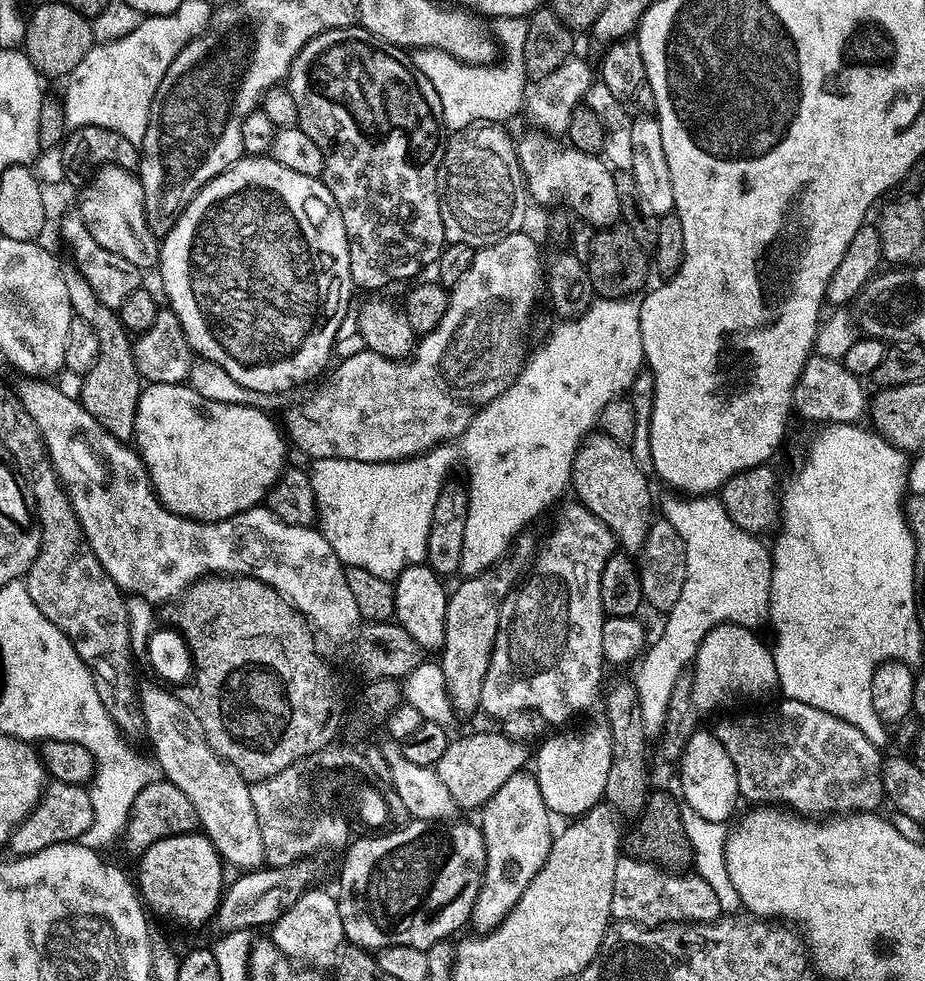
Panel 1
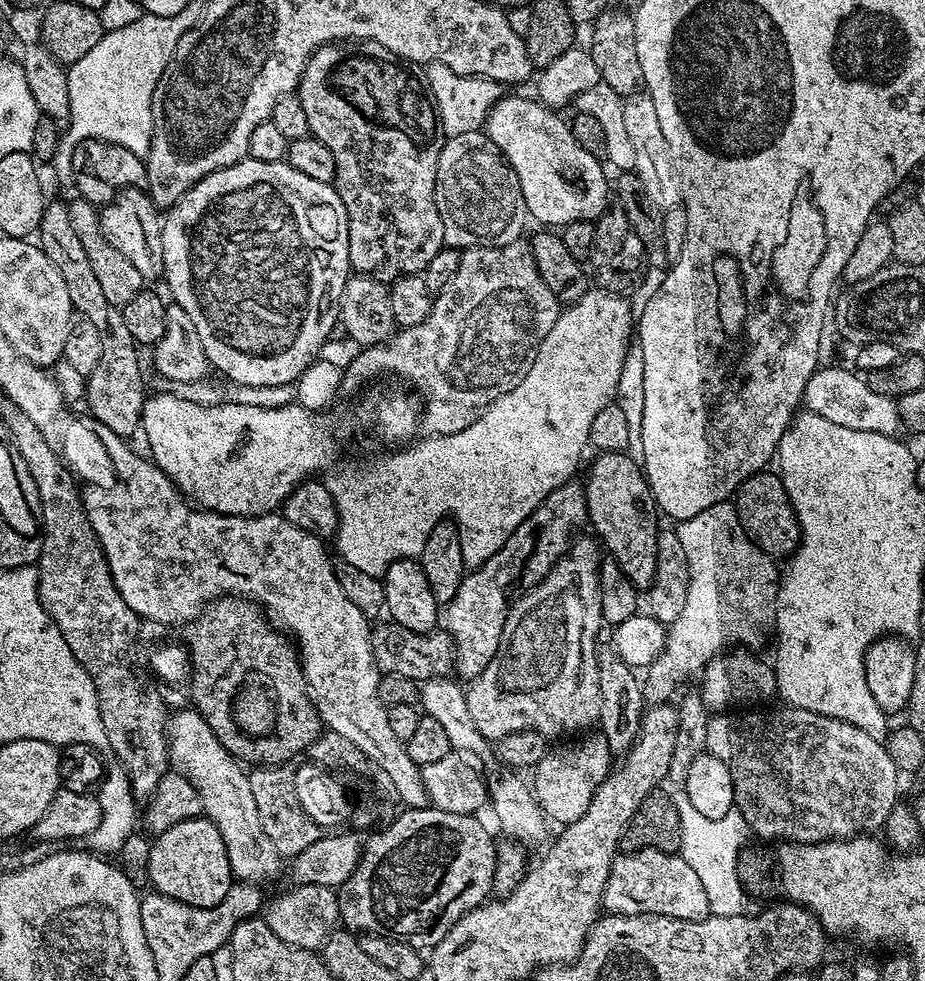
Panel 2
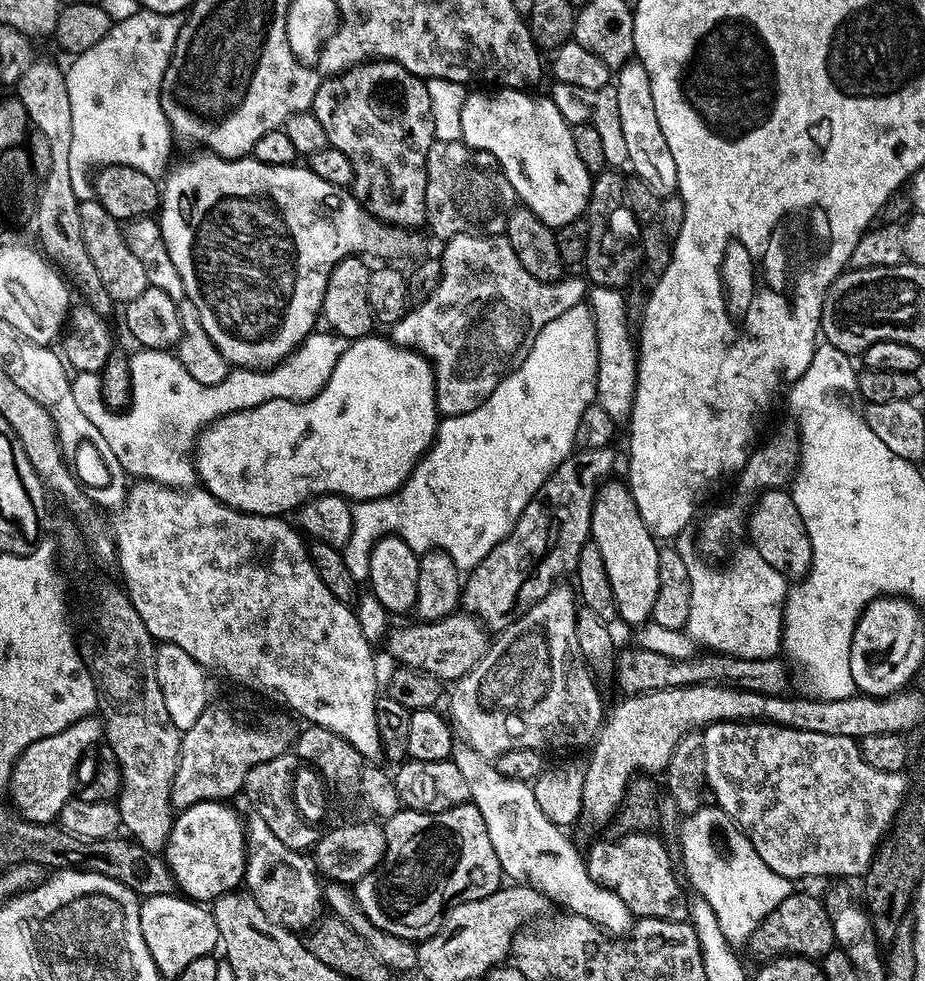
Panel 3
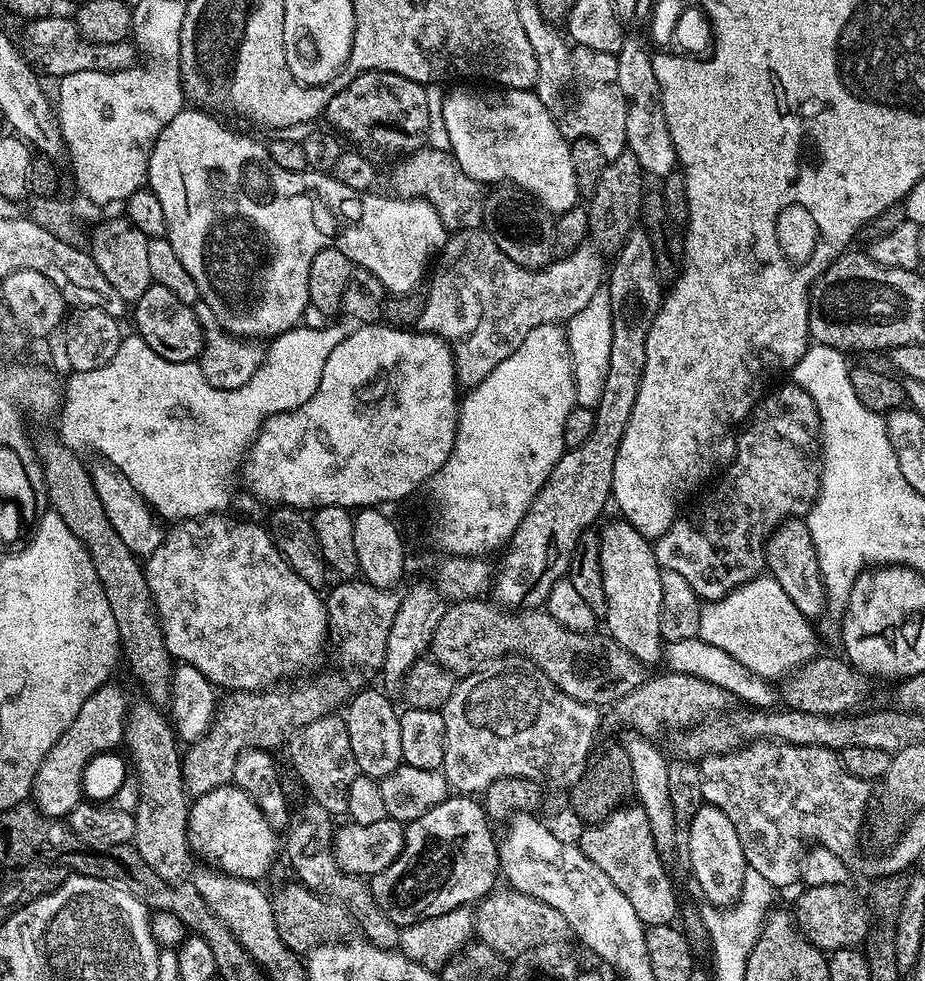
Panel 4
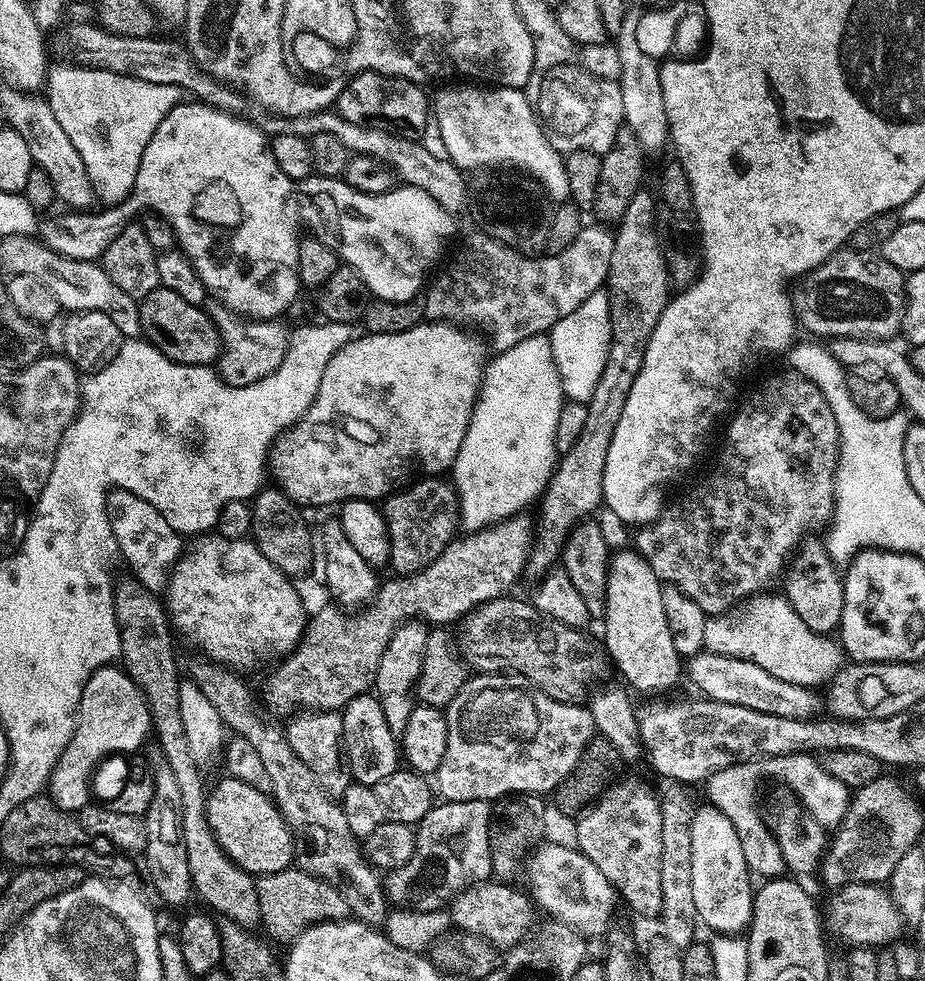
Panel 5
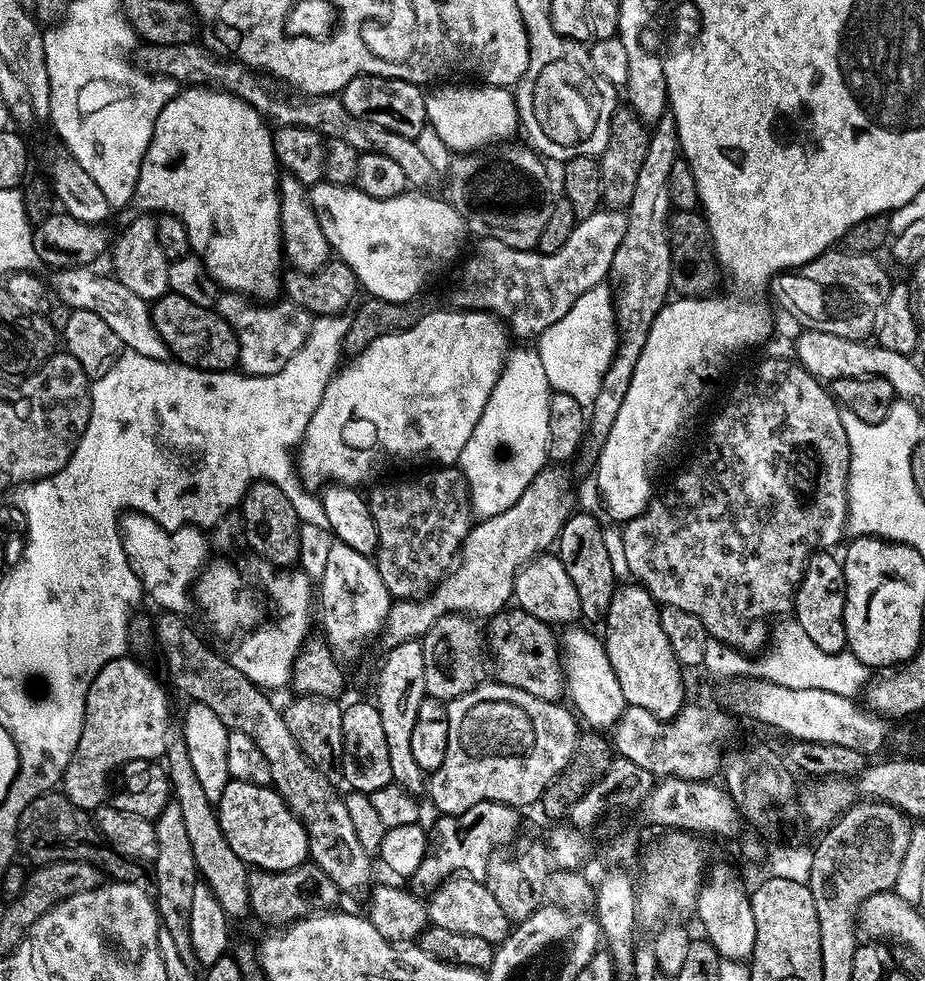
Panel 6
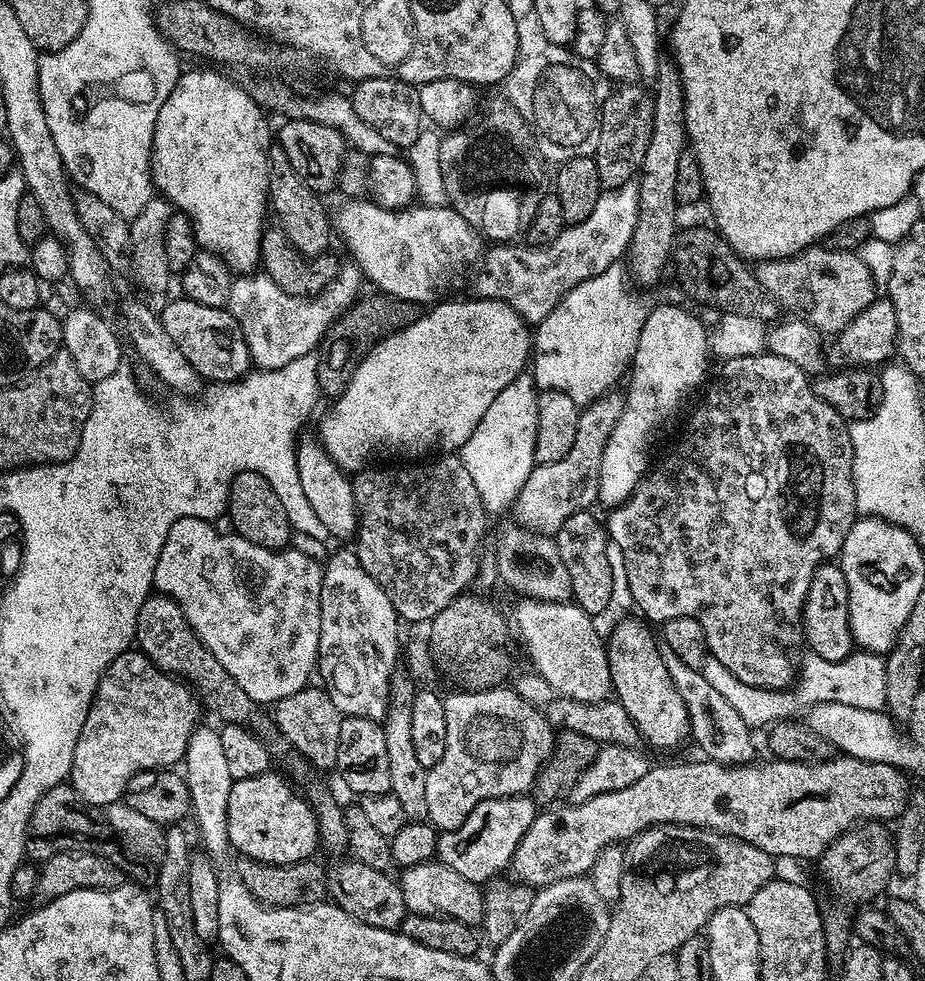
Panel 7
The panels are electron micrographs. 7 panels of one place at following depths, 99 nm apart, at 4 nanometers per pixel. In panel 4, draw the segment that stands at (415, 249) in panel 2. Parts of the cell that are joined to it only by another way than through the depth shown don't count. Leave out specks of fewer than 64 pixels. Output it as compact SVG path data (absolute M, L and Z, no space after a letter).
M379 71L364 72L354 78L345 89L339 90L338 94L334 94L334 98L330 98L326 109L326 120L329 120L327 123L345 141L353 140L356 143L353 145L365 154L371 154L376 158L379 158L379 156L405 158L412 152L425 147L428 138L427 93L428 88L425 85L414 82L402 74Z

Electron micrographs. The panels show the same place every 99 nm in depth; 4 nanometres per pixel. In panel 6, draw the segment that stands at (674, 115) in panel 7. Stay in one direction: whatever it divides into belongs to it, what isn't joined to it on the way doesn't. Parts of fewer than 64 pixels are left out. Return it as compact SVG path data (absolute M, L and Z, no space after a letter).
M665 114L651 129L646 158L638 173L638 183L634 186L634 198L630 198L626 209L626 234L622 234L622 242L618 242L618 250L614 250L614 262L608 271L608 280L616 301L616 353L610 362L610 370L606 370L606 378L602 378L598 398L594 398L588 412L588 430L578 453L578 460L588 466L595 465L602 446L606 446L610 426L614 426L614 418L618 418L618 410L622 410L626 390L630 390L634 366L638 366L638 358L642 358L646 338L650 338L650 326L654 326L654 318L658 318L658 314L670 300L672 263L668 245L668 221L673 211L670 202L670 169L680 155L676 119Z

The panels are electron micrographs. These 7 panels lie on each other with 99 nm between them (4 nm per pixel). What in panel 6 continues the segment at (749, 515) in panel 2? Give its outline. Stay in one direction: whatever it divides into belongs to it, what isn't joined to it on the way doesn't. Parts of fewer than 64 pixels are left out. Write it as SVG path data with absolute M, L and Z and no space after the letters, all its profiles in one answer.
M831 551L816 552L808 560L808 564L804 567L804 577L796 591L796 603L794 605L794 618L802 626L802 630L806 630L806 635L814 642L814 646L818 646L818 650L826 650L827 652L843 652L845 651L848 639L846 638L846 626L844 625L844 603L846 602L846 594L844 591L848 589L844 581L844 566L839 559L832 557Z

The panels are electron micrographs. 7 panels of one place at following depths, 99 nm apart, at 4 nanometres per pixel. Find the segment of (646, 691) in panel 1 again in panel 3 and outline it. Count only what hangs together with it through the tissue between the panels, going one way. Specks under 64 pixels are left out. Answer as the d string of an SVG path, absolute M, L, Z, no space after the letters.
M740 546L723 566L713 566L699 555L684 556L690 570L690 618L687 633L690 639L701 649L721 656L738 658L770 658L780 656L784 643L784 603L788 597L789 581L758 550L751 546Z

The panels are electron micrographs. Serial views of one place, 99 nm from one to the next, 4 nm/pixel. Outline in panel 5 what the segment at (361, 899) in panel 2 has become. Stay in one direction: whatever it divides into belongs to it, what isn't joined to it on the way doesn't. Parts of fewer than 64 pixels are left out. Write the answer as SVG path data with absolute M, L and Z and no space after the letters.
M449 800L437 803L420 819L410 860L389 871L382 880L384 893L393 909L409 912L441 910L464 889L487 881L493 875L488 808L490 804L486 800Z

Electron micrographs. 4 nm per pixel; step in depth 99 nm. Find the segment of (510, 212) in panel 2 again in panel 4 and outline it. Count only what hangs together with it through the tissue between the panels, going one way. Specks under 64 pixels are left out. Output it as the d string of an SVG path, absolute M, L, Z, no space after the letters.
M425 146L401 159L397 164L400 165L396 168L396 184L400 187L399 195L401 197L424 200L430 206L434 206L438 218L442 218L445 228L452 232L461 232L463 228L478 228L483 225L485 185L474 178L470 178L470 174L466 174L466 170L462 170L462 166L458 166L458 162L451 151Z

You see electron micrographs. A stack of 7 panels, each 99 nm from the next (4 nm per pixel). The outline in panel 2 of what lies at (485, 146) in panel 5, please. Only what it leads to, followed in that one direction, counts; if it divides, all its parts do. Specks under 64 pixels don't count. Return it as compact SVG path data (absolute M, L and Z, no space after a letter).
M504 94L486 119L488 137L504 153L514 174L518 174L528 215L540 226L563 226L575 220L595 222L610 204L605 165L574 140L569 121L560 116L563 115L559 111L547 108L535 98Z

